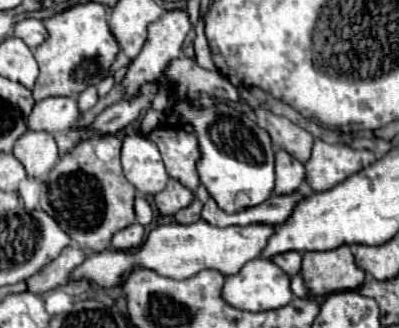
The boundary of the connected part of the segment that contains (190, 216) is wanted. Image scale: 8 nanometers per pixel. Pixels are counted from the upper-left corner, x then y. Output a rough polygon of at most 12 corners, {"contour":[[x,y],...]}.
{"contour":[[202,201],[178,211],[174,217],[178,223],[196,223],[202,213]]}

